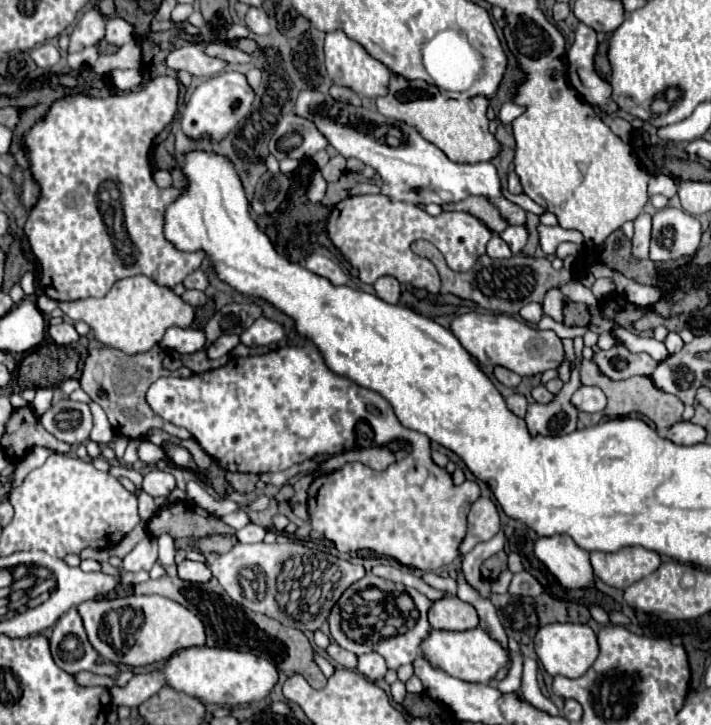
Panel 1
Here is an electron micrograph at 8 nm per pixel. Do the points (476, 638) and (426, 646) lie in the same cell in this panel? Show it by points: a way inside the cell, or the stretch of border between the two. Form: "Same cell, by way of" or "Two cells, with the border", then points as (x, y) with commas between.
Same cell, by way of (443, 653)

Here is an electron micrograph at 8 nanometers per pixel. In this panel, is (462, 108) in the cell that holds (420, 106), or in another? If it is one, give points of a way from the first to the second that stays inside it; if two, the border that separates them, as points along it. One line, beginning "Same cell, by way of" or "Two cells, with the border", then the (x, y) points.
Same cell, by way of (441, 107)

